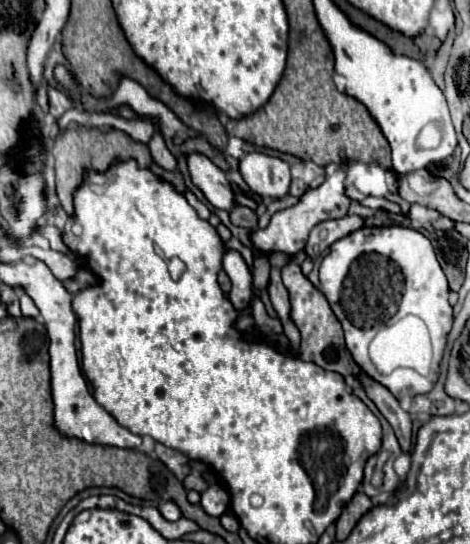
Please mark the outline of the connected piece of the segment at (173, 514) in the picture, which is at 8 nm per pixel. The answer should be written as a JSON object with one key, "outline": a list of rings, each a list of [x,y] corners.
{"outline":[[[164,502],[164,504],[158,506],[158,510],[160,510],[162,516],[164,516],[166,520],[170,520],[170,522],[174,522],[174,520],[178,520],[178,518],[182,516],[182,512],[180,512],[180,508],[178,508],[176,502]]]}

